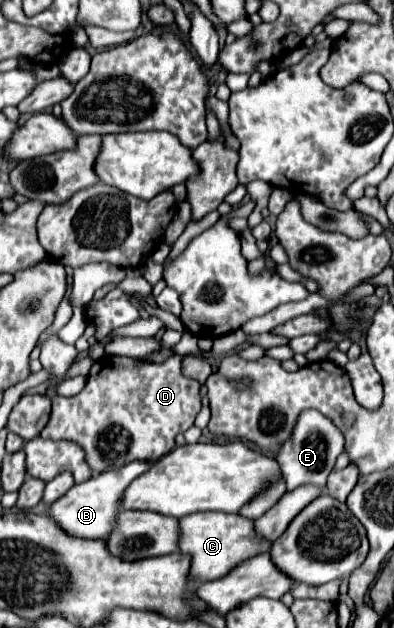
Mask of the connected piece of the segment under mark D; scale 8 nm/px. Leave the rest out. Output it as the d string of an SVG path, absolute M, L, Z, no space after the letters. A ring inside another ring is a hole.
M102 356L94 362L88 374L84 390L72 398L54 396L50 422L44 426L40 436L44 440L68 440L76 442L84 454L90 470L94 474L106 470L118 470L134 460L156 462L176 446L176 436L186 432L196 414L200 412L200 384L186 378L182 372L182 356L170 356L168 360L156 364L150 360L136 360L128 356Z

